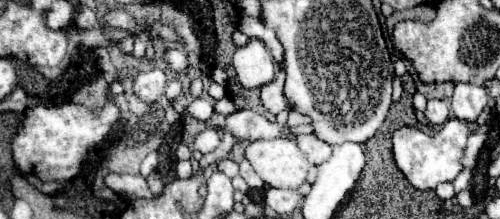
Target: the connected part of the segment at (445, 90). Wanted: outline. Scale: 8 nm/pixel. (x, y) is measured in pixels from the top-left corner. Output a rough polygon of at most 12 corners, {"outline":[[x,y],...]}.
{"outline":[[405,61],[407,71],[415,81],[417,92],[426,99],[452,97],[455,85],[420,83],[412,63]]}

